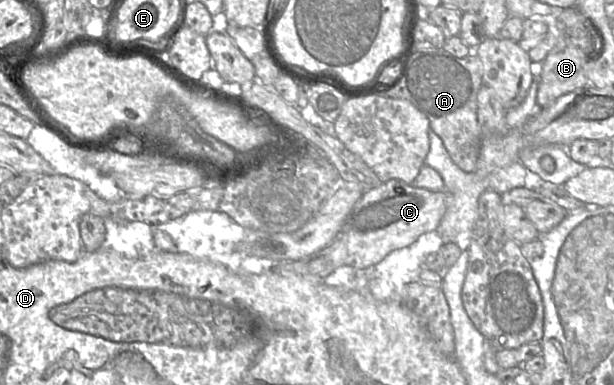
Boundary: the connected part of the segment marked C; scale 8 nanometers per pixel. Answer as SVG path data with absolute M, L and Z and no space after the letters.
M389 180L364 191L356 202L336 238L325 246L334 268L349 265L363 269L382 261L394 250L407 247L422 234L438 228L447 208L446 191L417 188L398 180Z

